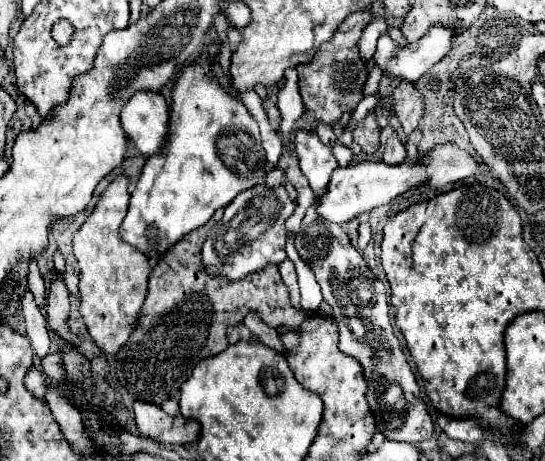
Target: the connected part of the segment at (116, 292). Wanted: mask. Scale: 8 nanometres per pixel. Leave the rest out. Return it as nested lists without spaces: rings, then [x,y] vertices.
[[[119,177],[105,189],[101,201],[95,205],[93,213],[73,237],[73,251],[81,269],[79,311],[91,339],[107,355],[115,355],[133,333],[135,325],[131,321],[137,321],[139,317],[147,293],[147,279],[151,273],[147,257],[135,247],[123,243],[119,237],[119,225],[125,219],[127,205],[129,181],[125,177]]]

